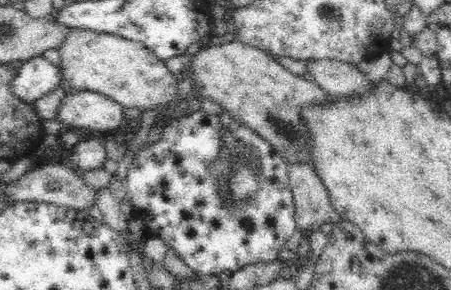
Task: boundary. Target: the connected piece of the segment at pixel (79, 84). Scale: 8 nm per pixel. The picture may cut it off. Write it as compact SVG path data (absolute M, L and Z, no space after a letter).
M68 28L66 39L59 47L62 77L74 91L93 91L108 95L124 108L144 112L174 101L178 93L178 76L170 72L142 43L124 39L108 32Z

